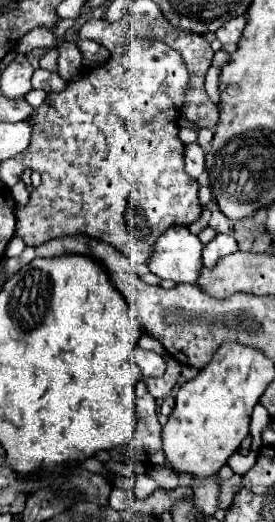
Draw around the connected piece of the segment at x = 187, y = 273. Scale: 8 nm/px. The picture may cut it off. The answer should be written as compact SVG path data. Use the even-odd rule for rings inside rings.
M187 226L169 228L153 248L147 266L155 276L173 282L197 282L203 268L203 244Z

